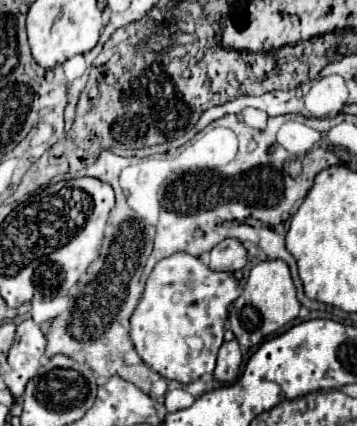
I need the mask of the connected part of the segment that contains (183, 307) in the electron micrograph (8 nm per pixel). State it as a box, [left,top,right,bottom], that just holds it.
[130,252,240,384]

